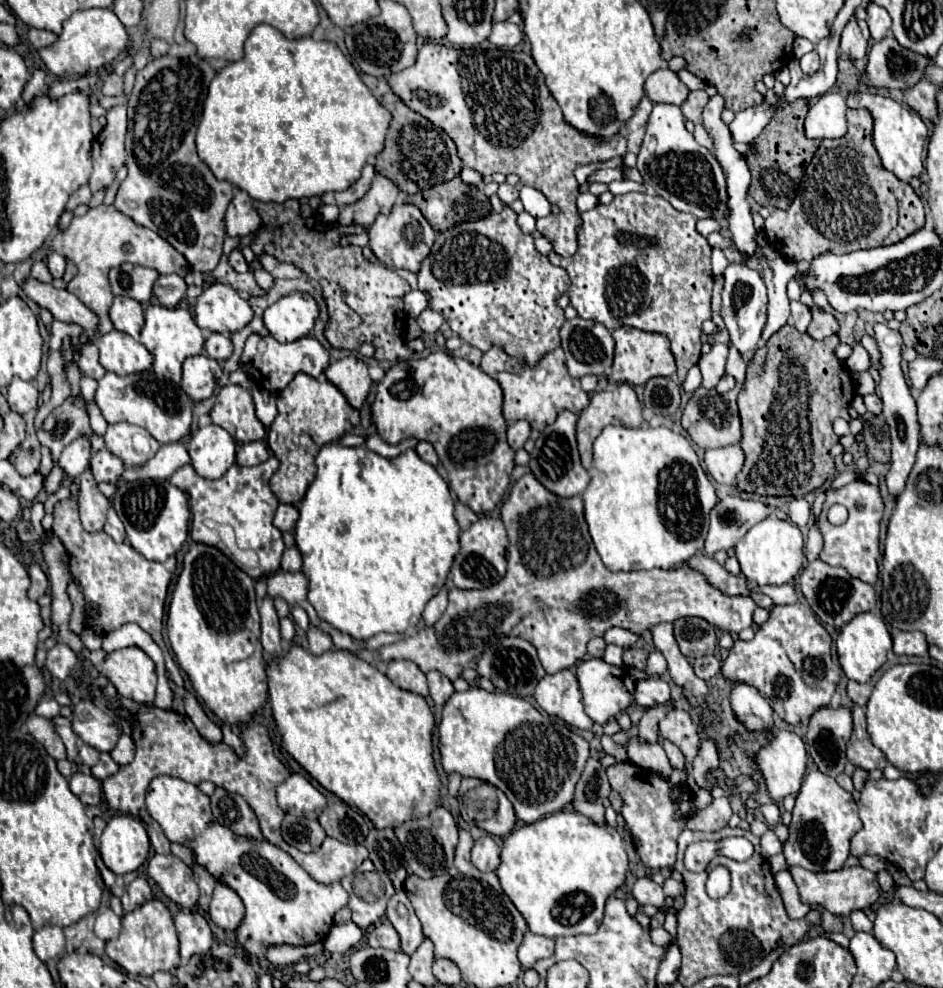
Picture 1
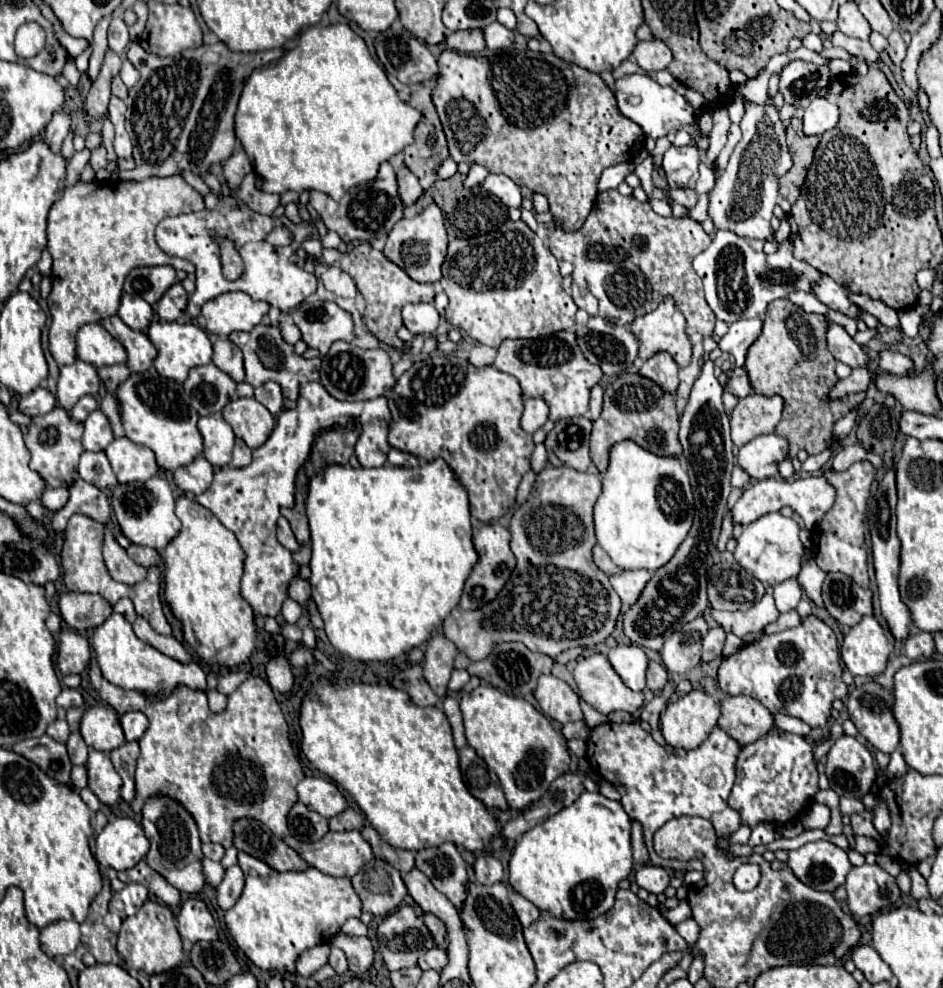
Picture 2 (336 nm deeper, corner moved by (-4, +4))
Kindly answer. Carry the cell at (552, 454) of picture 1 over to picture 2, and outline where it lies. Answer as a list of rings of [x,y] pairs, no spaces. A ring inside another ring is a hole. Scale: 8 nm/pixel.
[[[586,416],[560,420],[548,434],[546,448],[552,456],[558,458],[560,464],[586,472],[592,462],[588,448],[590,432],[592,432],[592,420],[588,420]]]

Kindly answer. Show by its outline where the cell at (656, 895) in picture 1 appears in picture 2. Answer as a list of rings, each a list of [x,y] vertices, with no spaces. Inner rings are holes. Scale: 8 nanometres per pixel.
[[[642,866],[636,872],[636,882],[640,888],[644,888],[652,894],[662,894],[670,886],[670,876],[660,866]]]

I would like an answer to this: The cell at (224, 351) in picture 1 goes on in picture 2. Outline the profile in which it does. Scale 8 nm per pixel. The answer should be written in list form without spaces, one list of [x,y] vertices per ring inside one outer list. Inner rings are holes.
[[[222,338],[214,342],[214,356],[212,362],[224,370],[234,382],[244,382],[244,364],[242,364],[242,352],[236,344]]]

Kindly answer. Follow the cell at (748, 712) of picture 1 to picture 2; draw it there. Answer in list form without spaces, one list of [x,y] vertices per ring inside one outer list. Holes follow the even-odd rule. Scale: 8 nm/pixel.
[[[772,730],[768,736],[742,748],[736,762],[736,782],[728,796],[728,806],[740,814],[744,826],[770,822],[784,826],[802,816],[814,800],[818,788],[818,770],[812,762],[812,746],[796,734]]]

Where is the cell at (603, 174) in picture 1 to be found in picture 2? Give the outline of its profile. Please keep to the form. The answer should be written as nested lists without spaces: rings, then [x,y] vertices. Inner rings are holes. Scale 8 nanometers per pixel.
[[[650,156],[636,166],[636,176],[640,178],[646,194],[650,194],[652,192],[652,158]]]

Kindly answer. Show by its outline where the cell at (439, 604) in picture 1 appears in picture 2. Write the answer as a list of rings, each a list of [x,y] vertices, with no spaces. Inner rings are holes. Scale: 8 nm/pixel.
[[[434,634],[428,640],[426,660],[422,662],[424,678],[426,678],[426,682],[430,684],[430,688],[440,698],[446,696],[446,686],[448,686],[450,674],[454,670],[454,658],[456,658],[456,654],[458,654],[458,650],[456,650],[456,646],[448,638],[444,638],[440,634]]]

